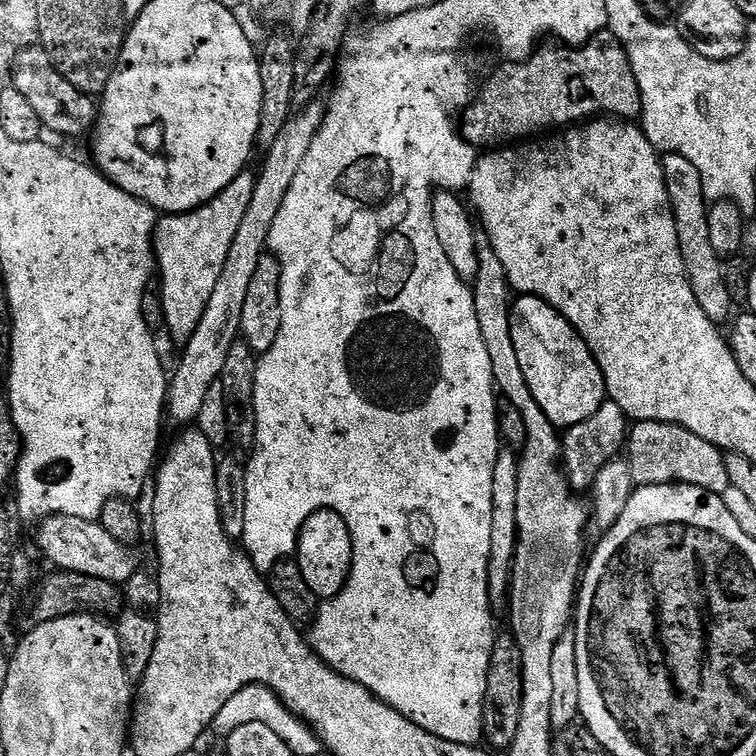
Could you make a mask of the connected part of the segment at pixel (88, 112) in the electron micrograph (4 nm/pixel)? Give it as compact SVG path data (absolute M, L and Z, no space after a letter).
M29 46L20 49L13 62L10 79L11 87L17 88L22 94L26 94L26 99L30 101L30 106L38 113L41 125L48 128L56 136L84 136L96 127L98 119L98 104L91 96L87 96L78 86L70 86L58 74L54 62L39 46Z

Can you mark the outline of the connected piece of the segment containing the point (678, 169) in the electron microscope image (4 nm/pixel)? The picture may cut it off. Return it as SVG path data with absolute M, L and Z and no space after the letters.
M668 152L663 157L662 163L674 222L678 226L678 246L682 250L682 262L686 266L690 290L694 290L694 298L698 298L698 306L706 310L710 319L718 326L723 325L723 320L727 321L733 315L734 302L730 298L730 290L726 290L722 258L710 242L710 222L708 221L710 202L704 197L702 174L698 174L696 167L677 152Z

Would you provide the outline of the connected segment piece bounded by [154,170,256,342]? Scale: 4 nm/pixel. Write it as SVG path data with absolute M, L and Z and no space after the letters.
M240 172L222 194L193 212L159 217L154 247L158 276L164 279L164 322L166 332L179 342L187 342L194 330L198 330L198 322L202 322L202 314L206 314L206 305L210 303L210 294L214 294L214 285L222 275L222 266L226 266L226 258L230 258L234 234L238 234L238 226L250 207L250 198L254 198L256 176L250 173Z

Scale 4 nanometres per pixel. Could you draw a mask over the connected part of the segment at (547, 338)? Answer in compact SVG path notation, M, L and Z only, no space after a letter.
M517 295L511 305L510 338L514 338L522 378L526 378L534 402L538 402L542 414L550 418L557 430L567 430L578 426L578 422L586 422L606 399L604 375L594 354L565 316L542 298Z

